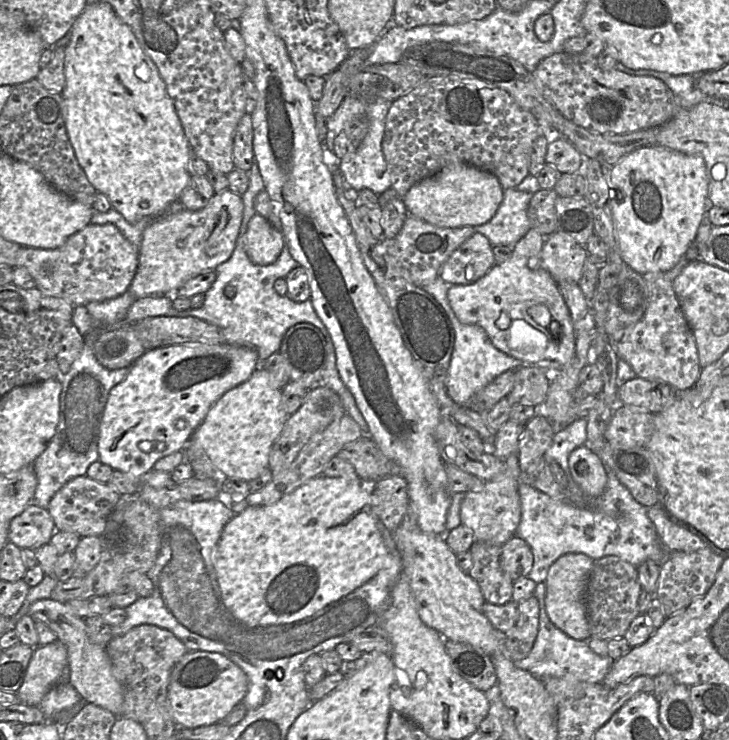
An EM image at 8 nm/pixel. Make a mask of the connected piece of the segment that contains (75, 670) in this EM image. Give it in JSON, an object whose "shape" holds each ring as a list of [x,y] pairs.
{"shape":[[[41,599],[34,602],[29,607],[27,615],[31,616],[34,621],[46,624],[55,632],[58,641],[66,646],[70,669],[69,683],[77,690],[82,700],[104,708],[117,717],[123,717],[122,688],[112,673],[106,647],[101,647],[90,640],[85,619],[74,614],[68,604],[52,599]]]}

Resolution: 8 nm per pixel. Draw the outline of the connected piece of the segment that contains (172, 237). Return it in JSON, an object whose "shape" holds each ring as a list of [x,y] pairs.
{"shape":[[[227,189],[216,194],[210,203],[199,211],[189,211],[183,208],[177,213],[166,214],[153,221],[143,232],[139,247],[138,268],[129,290],[136,299],[174,295],[188,280],[214,271],[233,254],[243,219],[243,209],[242,197]]]}

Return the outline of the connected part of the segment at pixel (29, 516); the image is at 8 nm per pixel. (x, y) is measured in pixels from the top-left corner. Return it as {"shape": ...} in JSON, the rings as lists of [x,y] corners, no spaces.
{"shape":[[[30,504],[20,515],[12,519],[8,541],[20,549],[36,550],[50,543],[55,530],[55,524],[47,508]]]}

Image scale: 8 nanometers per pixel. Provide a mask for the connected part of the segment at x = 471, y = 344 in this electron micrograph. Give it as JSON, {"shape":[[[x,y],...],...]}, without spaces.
{"shape":[[[438,277],[434,281],[424,285],[422,288],[432,295],[442,306],[455,333],[454,348],[445,382],[447,393],[454,403],[458,405],[470,405],[473,397],[487,384],[491,383],[506,371],[517,369],[524,364],[522,361],[495,348],[481,327],[463,324],[458,320],[447,298],[447,292],[451,286],[454,285],[444,282]]]}

